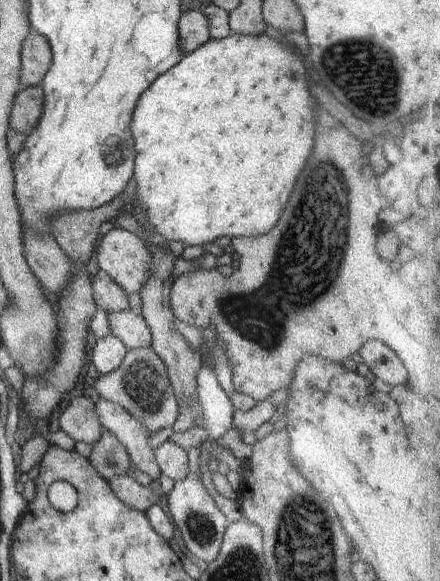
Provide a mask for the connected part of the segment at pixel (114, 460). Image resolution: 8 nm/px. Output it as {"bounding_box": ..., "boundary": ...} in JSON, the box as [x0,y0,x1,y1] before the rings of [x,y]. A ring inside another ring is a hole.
{"bounding_box":[88,430,131,480],"boundary":[[[103,430],[100,439],[93,445],[93,452],[88,458],[90,465],[104,480],[116,476],[131,475],[127,472],[127,453],[113,433]],[[123,469],[123,471],[119,471]]]}

